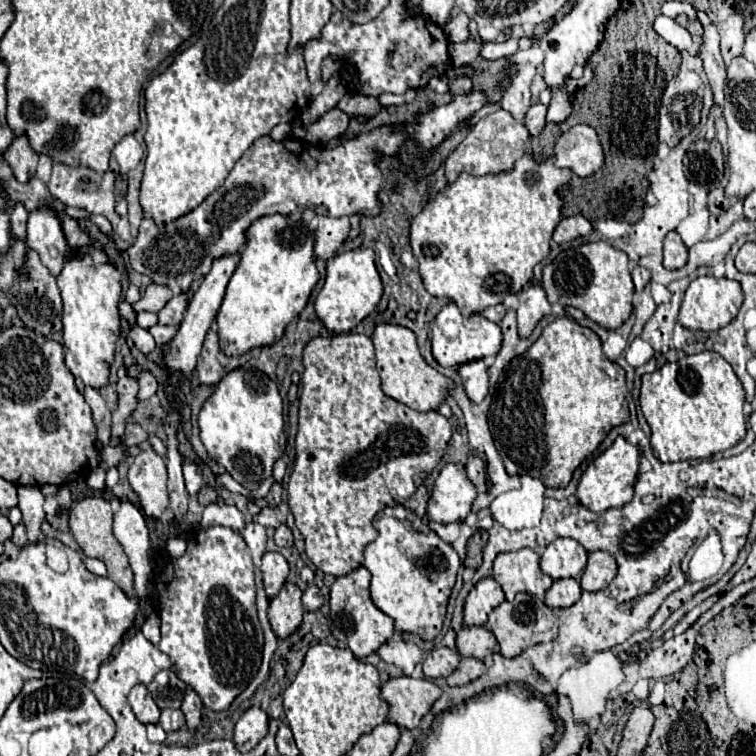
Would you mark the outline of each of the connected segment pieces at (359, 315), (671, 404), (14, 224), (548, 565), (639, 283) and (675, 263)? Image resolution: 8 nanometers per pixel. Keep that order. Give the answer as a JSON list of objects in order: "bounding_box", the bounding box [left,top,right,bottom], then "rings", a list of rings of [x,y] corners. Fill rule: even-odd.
[{"bounding_box":[314,248,382,334],"rings":[[[372,248],[348,250],[328,260],[326,282],[314,302],[316,314],[320,322],[328,328],[328,332],[332,334],[350,332],[378,306],[382,298],[382,282],[380,282],[380,274],[376,270],[374,260],[376,260],[376,252]]]},{"bounding_box":[640,352,746,462],"rings":[[[698,352],[678,360],[674,364],[664,364],[652,374],[642,376],[640,388],[640,408],[650,424],[652,436],[652,452],[662,462],[678,462],[678,460],[694,460],[708,458],[712,454],[724,452],[738,444],[746,436],[746,420],[744,420],[744,388],[732,366],[714,352]]]},{"bounding_box":[10,204,28,240],"rings":[[[22,204],[14,206],[14,210],[10,214],[10,228],[12,228],[14,238],[20,238],[20,240],[26,238],[26,220],[28,220],[26,208]]]},{"bounding_box":[540,538,588,578],"rings":[[[556,538],[542,554],[540,568],[550,578],[576,578],[584,574],[588,552],[572,538]]]},{"bounding_box":[632,266,650,290],"rings":[[[634,266],[632,268],[632,280],[634,280],[636,290],[644,290],[644,286],[650,282],[650,272],[642,266]]]},{"bounding_box":[664,232,688,270],"rings":[[[670,232],[664,238],[664,268],[668,270],[678,270],[686,264],[688,260],[688,250],[680,236],[676,232]]]}]

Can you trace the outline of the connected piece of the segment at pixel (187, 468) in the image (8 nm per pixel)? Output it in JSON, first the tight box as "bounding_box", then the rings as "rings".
{"bounding_box":[184,464,204,496],"rings":[[[184,464],[184,480],[186,480],[186,490],[190,496],[196,496],[200,492],[200,488],[204,486],[202,480],[202,472],[196,464]]]}

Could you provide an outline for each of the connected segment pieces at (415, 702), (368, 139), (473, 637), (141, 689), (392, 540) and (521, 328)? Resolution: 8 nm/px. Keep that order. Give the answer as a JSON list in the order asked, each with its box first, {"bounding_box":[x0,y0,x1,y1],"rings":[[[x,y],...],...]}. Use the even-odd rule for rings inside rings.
[{"bounding_box":[382,676,442,728],"rings":[[[398,676],[398,678],[390,678],[384,686],[382,686],[382,698],[388,702],[390,710],[388,710],[388,720],[398,724],[400,728],[418,728],[422,716],[426,712],[430,712],[432,704],[440,698],[442,688],[436,686],[434,682],[426,680],[426,678],[410,678],[410,676]]]},{"bounding_box":[128,78,484,296],"rings":[[[470,78],[452,80],[450,92],[454,94],[454,100],[448,106],[438,106],[420,116],[416,126],[378,128],[370,134],[342,142],[332,150],[320,150],[318,146],[310,146],[304,140],[274,142],[270,136],[258,138],[234,164],[226,182],[192,212],[164,226],[158,226],[152,218],[142,220],[138,238],[128,248],[132,268],[146,274],[154,284],[168,284],[174,296],[190,294],[192,282],[196,278],[204,278],[210,272],[214,258],[240,252],[246,242],[244,234],[248,226],[262,216],[290,216],[296,210],[306,210],[306,206],[324,216],[350,216],[354,212],[376,216],[380,212],[376,194],[384,186],[384,178],[374,164],[376,158],[382,154],[396,154],[402,138],[412,134],[424,148],[434,148],[446,136],[456,132],[468,116],[484,106],[484,96],[482,92],[472,92]],[[298,156],[306,156],[306,164]]]},{"bounding_box":[456,626,496,660],"rings":[[[464,626],[456,636],[456,646],[462,656],[484,660],[496,652],[496,638],[486,626]]]},{"bounding_box":[130,684,160,724],"rings":[[[136,684],[132,690],[130,690],[130,706],[136,714],[136,718],[144,724],[158,724],[158,718],[160,718],[160,708],[156,706],[154,698],[150,698],[150,692],[146,690],[144,684]]]},{"bounding_box":[364,504,460,640],"rings":[[[402,504],[378,512],[372,526],[378,530],[378,538],[368,542],[364,550],[364,566],[372,574],[372,602],[394,620],[398,632],[412,632],[422,640],[434,640],[442,630],[448,598],[460,568],[456,550]]]},{"bounding_box":[518,284,550,338],"rings":[[[528,284],[520,292],[520,308],[518,308],[518,332],[522,338],[530,336],[534,326],[542,316],[550,314],[550,302],[540,284]]]}]

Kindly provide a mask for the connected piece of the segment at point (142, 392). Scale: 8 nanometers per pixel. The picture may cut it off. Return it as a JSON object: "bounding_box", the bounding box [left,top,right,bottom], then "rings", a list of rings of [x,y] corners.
{"bounding_box":[138,372,158,400],"rings":[[[142,372],[138,376],[138,384],[140,384],[138,400],[150,400],[158,390],[158,382],[150,372]]]}

